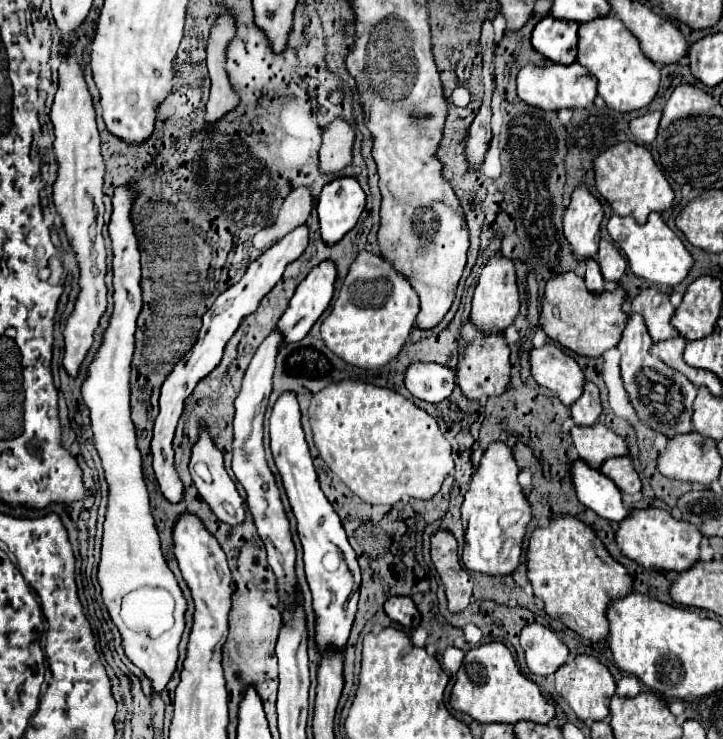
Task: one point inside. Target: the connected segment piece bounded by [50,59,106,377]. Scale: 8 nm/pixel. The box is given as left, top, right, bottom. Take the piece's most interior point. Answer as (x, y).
(77, 147)

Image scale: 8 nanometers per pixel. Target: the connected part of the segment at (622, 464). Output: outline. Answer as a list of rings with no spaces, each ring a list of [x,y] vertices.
[[[630,455],[608,459],[600,467],[600,471],[606,477],[610,477],[622,493],[630,493],[632,495],[632,493],[640,493],[640,489],[642,489],[642,481],[640,481],[634,465],[632,465],[632,457]]]

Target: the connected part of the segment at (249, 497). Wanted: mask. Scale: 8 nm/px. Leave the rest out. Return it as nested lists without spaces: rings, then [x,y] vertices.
[[[272,331],[262,345],[256,349],[246,375],[242,379],[242,389],[240,395],[236,397],[236,417],[234,417],[234,459],[232,459],[232,471],[236,475],[236,479],[242,483],[244,491],[246,491],[246,503],[250,513],[254,515],[254,523],[258,529],[258,535],[262,537],[264,545],[266,545],[266,553],[268,553],[268,565],[272,567],[276,579],[278,579],[278,591],[280,591],[280,605],[284,605],[290,595],[292,589],[296,587],[296,573],[294,573],[294,543],[290,537],[290,527],[288,527],[288,519],[280,501],[280,493],[278,487],[274,483],[274,475],[266,465],[266,457],[264,457],[264,447],[262,447],[262,423],[264,423],[264,413],[266,413],[266,401],[268,395],[272,391],[272,373],[274,373],[274,359],[276,353],[282,345],[282,335],[278,335],[278,331]]]

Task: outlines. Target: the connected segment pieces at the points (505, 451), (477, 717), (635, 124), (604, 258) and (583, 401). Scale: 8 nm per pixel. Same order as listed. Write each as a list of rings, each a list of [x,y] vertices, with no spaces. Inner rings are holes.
[[[490,443],[480,459],[470,489],[462,503],[462,523],[466,523],[466,547],[462,561],[468,571],[478,571],[492,577],[508,577],[520,565],[522,539],[532,519],[532,507],[518,485],[518,467],[510,447],[504,443]]]
[[[498,641],[472,647],[466,653],[462,667],[456,673],[450,705],[456,711],[468,713],[478,723],[548,723],[554,717],[554,707],[546,703],[538,685],[520,673],[508,647]]]
[[[650,111],[650,113],[642,115],[642,117],[632,119],[630,121],[630,131],[640,143],[652,143],[656,139],[658,123],[660,123],[660,113],[658,111]]]
[[[600,239],[600,249],[596,253],[596,261],[604,275],[604,281],[618,281],[624,275],[626,259],[610,241]]]
[[[586,383],[584,385],[584,393],[582,397],[570,407],[572,411],[572,419],[576,425],[580,427],[588,427],[594,425],[602,413],[602,405],[600,405],[600,395],[598,395],[598,387],[594,383]]]

